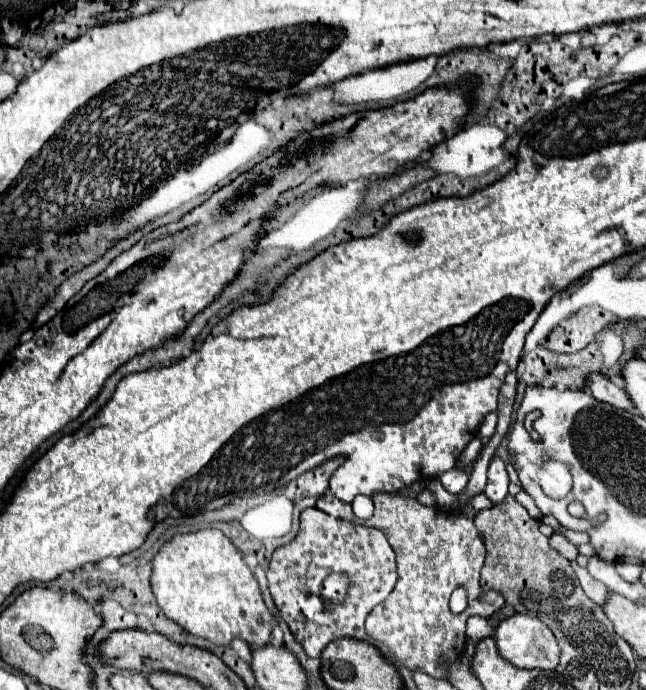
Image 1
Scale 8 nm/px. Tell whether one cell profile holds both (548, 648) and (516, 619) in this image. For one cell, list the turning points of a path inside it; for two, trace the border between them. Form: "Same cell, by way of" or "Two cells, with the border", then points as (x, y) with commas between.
Same cell, by way of (536, 627)

